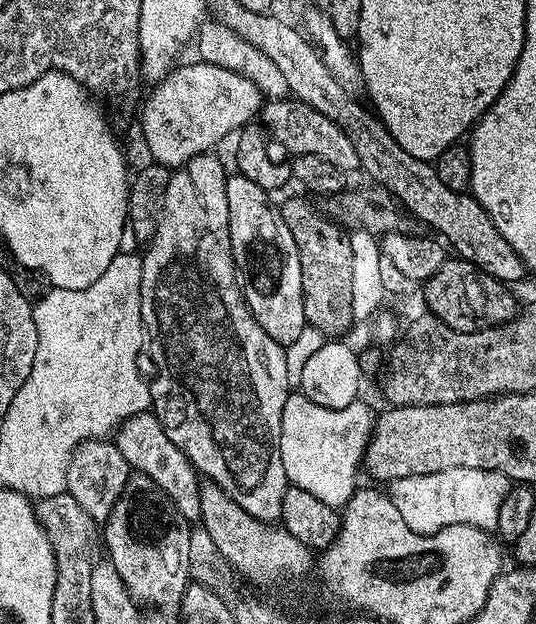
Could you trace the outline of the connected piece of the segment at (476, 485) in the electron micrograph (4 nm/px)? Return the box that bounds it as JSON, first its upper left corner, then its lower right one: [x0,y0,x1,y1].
[389,467,509,533]

